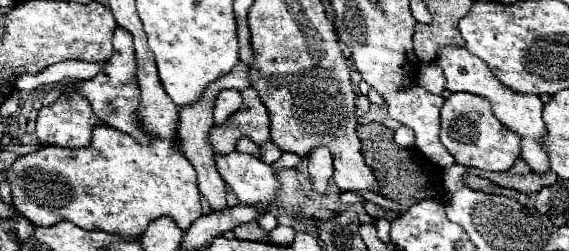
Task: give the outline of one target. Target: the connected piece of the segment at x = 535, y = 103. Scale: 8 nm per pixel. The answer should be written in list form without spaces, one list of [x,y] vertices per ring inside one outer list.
[[[445,48],[437,54],[435,62],[443,68],[445,78],[447,78],[447,90],[451,92],[471,92],[477,96],[483,96],[491,102],[493,106],[493,114],[499,118],[499,122],[517,132],[521,138],[521,158],[529,164],[529,168],[537,174],[545,174],[549,172],[549,156],[545,154],[547,150],[545,146],[545,138],[547,138],[547,130],[545,130],[545,122],[543,122],[543,102],[539,100],[539,96],[535,94],[521,94],[515,92],[507,86],[503,86],[499,80],[495,80],[495,76],[489,72],[489,66],[473,56],[469,50],[465,48]]]

